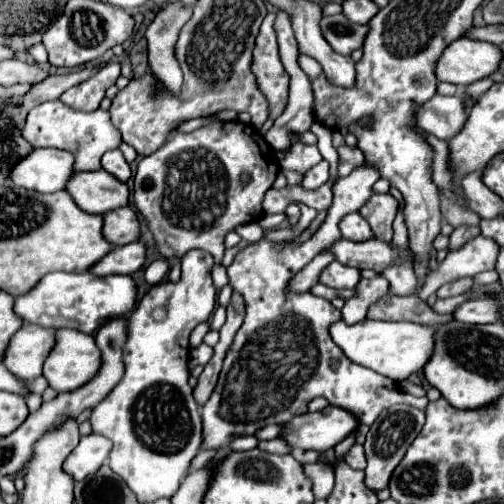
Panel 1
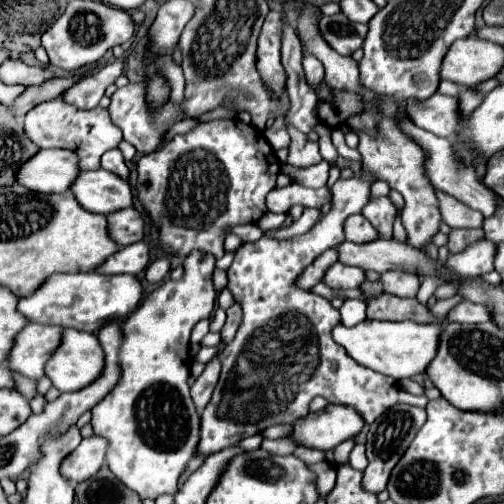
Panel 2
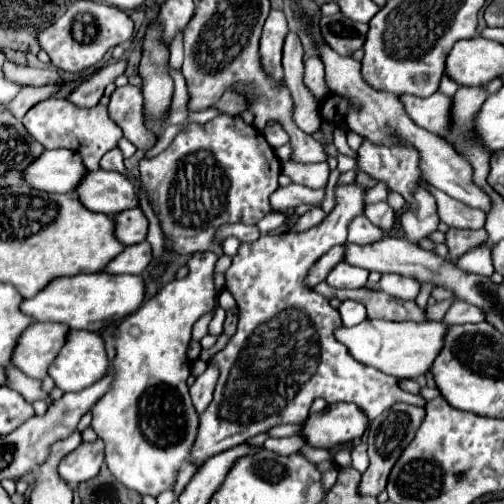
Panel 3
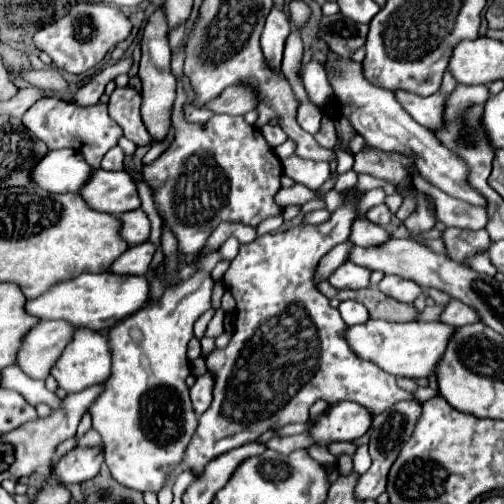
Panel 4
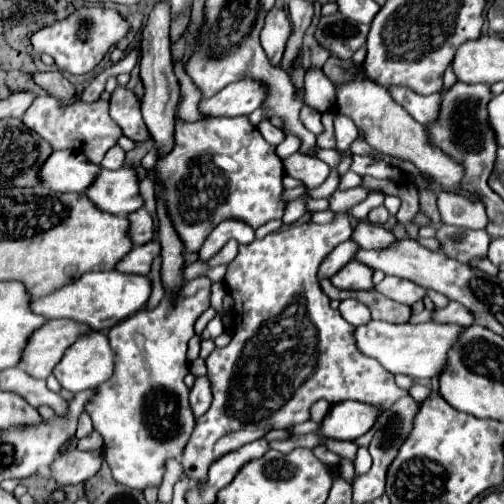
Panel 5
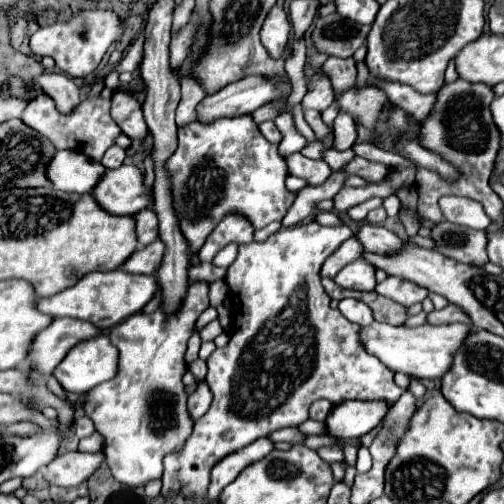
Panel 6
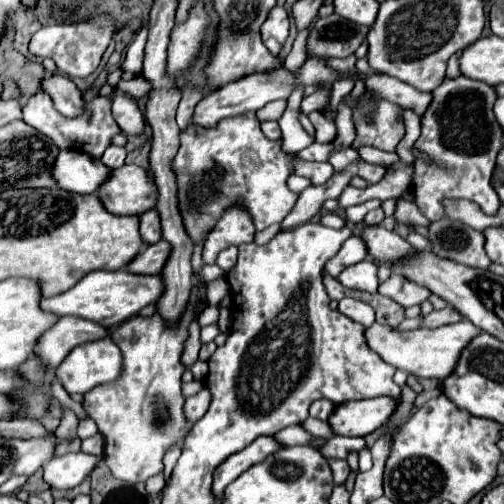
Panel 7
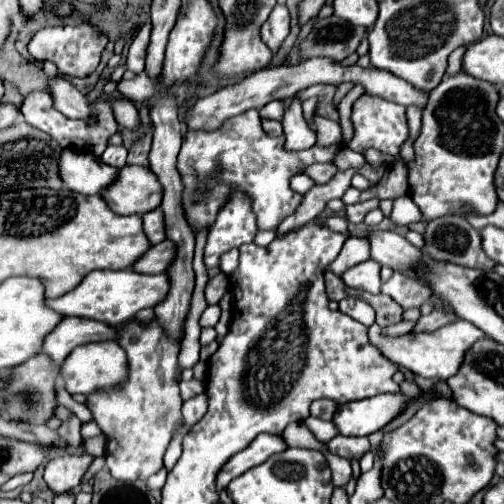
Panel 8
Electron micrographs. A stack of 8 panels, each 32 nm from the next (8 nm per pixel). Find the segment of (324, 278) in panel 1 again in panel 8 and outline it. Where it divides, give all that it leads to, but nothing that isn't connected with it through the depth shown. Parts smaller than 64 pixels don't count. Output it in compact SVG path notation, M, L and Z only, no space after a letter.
M368 260L364 264L356 264L352 266L348 272L342 274L342 280L346 282L346 286L350 288L358 288L358 290L366 290L370 294L380 294L380 264L374 260Z

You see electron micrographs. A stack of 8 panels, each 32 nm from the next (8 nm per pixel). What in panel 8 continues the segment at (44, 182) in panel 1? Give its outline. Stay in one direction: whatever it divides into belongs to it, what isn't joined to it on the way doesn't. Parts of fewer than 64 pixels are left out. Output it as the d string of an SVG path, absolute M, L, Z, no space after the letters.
M64 150L60 158L60 176L64 184L84 196L102 194L110 184L116 182L120 168L112 168L104 164L92 152L78 152L78 150Z

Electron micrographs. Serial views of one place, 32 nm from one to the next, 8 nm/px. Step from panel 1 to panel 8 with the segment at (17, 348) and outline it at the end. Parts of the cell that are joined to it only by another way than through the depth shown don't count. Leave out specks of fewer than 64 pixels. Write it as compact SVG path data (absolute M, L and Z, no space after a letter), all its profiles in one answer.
M68 316L46 336L44 352L50 354L56 364L62 364L76 346L88 342L116 340L116 338L118 338L118 328L108 328L108 324L100 324L98 320Z

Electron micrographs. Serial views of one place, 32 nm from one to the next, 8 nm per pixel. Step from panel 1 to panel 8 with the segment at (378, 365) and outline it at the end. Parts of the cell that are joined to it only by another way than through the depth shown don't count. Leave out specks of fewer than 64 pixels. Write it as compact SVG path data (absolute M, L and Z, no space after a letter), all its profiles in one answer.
M456 320L456 322L446 324L434 332L404 334L398 338L380 336L380 326L372 324L368 330L368 336L370 336L372 344L376 344L388 360L392 360L400 366L400 370L412 370L416 376L422 376L422 378L448 380L450 376L454 376L460 370L460 364L462 364L468 348L472 348L472 344L476 340L482 340L486 334L466 320Z

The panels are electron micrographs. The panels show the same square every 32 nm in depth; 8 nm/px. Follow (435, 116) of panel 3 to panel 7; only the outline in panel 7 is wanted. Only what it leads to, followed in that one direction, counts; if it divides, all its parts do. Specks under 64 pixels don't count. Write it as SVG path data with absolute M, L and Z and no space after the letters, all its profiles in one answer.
M368 74L364 76L364 84L366 90L370 92L380 92L380 96L388 102L400 104L402 108L412 108L418 114L424 114L432 96L426 92L420 92L416 88L412 88L410 84L404 84L402 80L394 80L392 76L384 76L384 74Z

